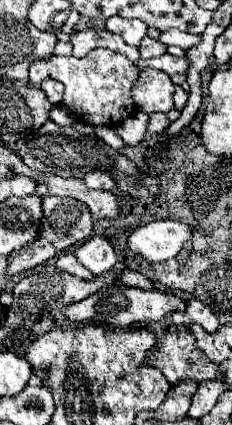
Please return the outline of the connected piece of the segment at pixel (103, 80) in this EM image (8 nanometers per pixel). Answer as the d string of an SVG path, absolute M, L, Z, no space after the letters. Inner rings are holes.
M92 50L84 58L76 56L52 56L48 62L36 60L30 68L30 82L38 84L42 80L60 80L64 84L62 104L68 112L90 126L116 126L122 118L134 114L134 100L130 88L138 76L138 68L128 62L126 56L108 50Z

